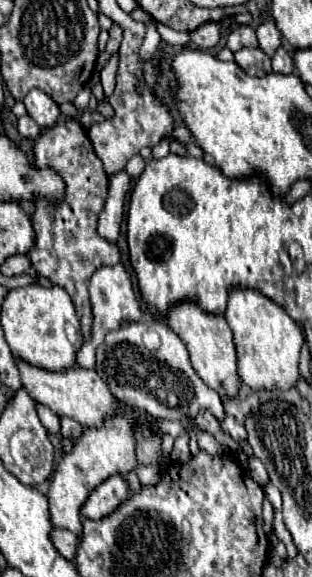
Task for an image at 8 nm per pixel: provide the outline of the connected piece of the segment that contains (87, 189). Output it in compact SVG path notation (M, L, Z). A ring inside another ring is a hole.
M72 118L56 122L52 128L44 130L38 136L34 146L36 166L50 166L66 182L66 196L58 206L48 204L46 200L36 200L34 212L34 232L36 242L30 250L30 262L40 276L46 276L52 284L62 286L80 316L82 334L86 340L92 336L92 306L88 296L90 276L108 262L120 262L120 252L116 244L110 244L96 232L98 214L104 208L108 194L108 176L100 158L94 152L94 146L86 134L86 130Z

